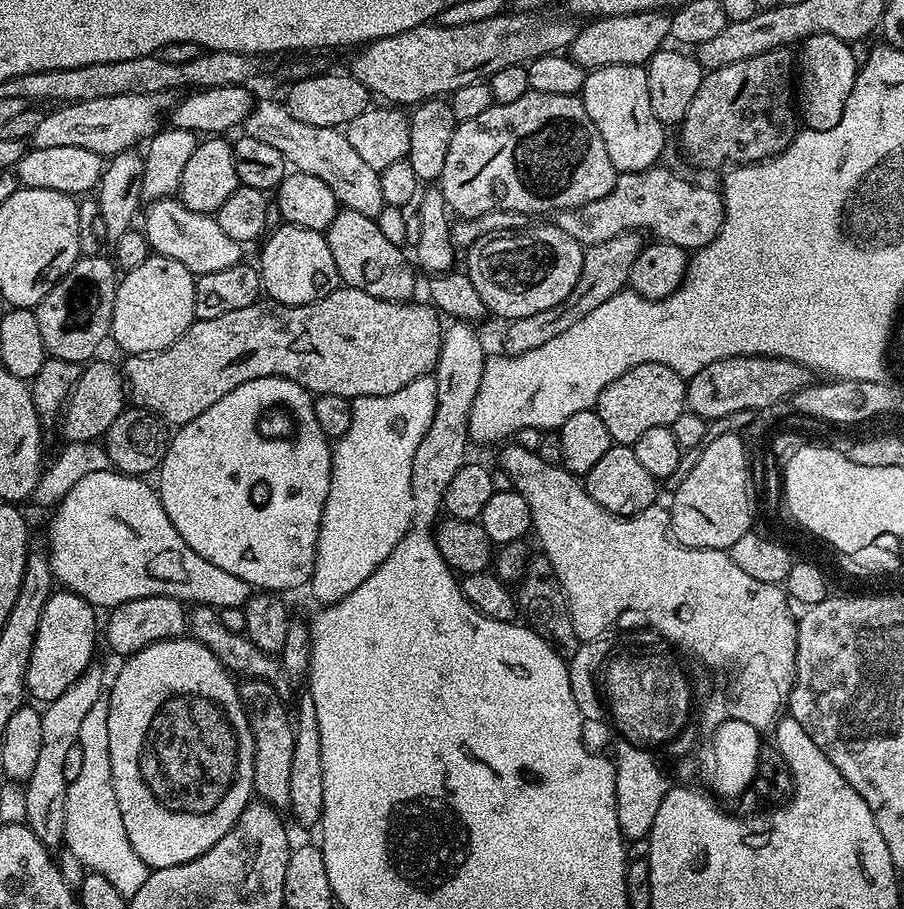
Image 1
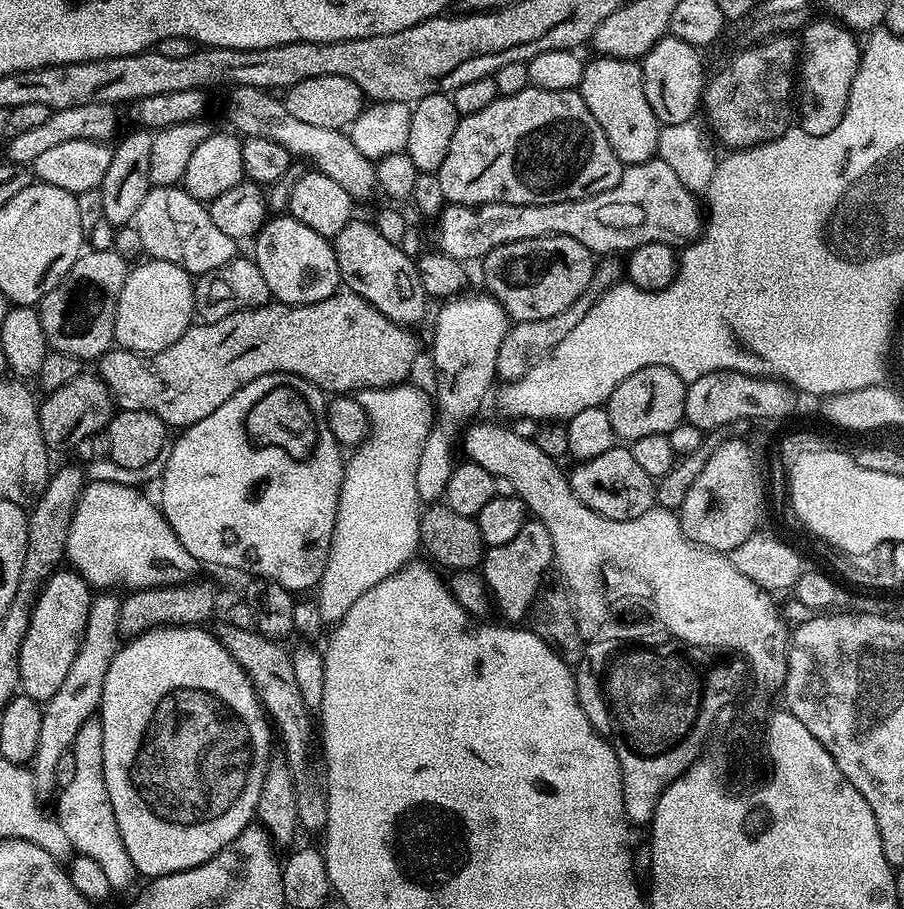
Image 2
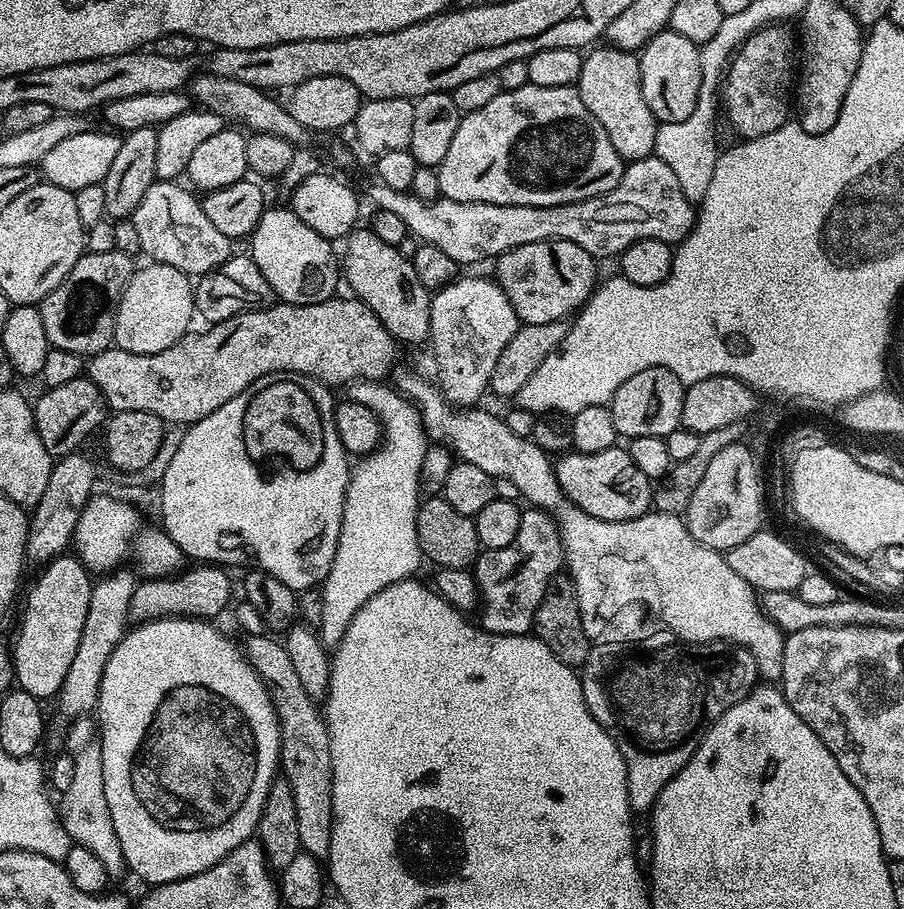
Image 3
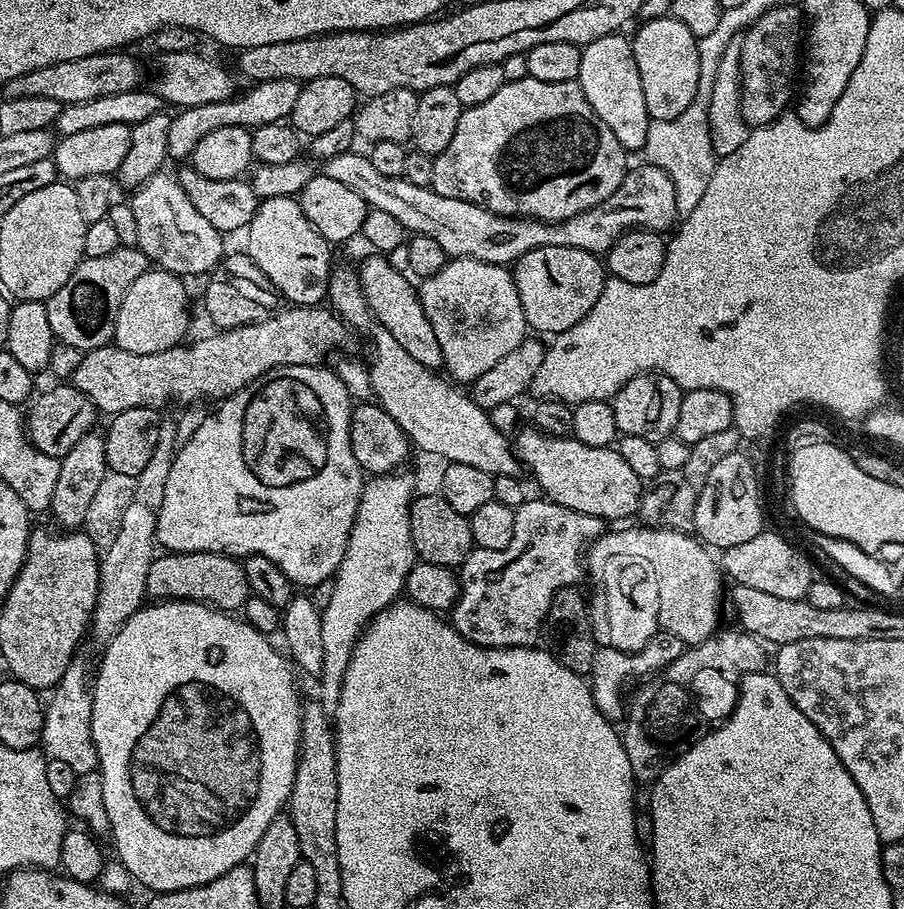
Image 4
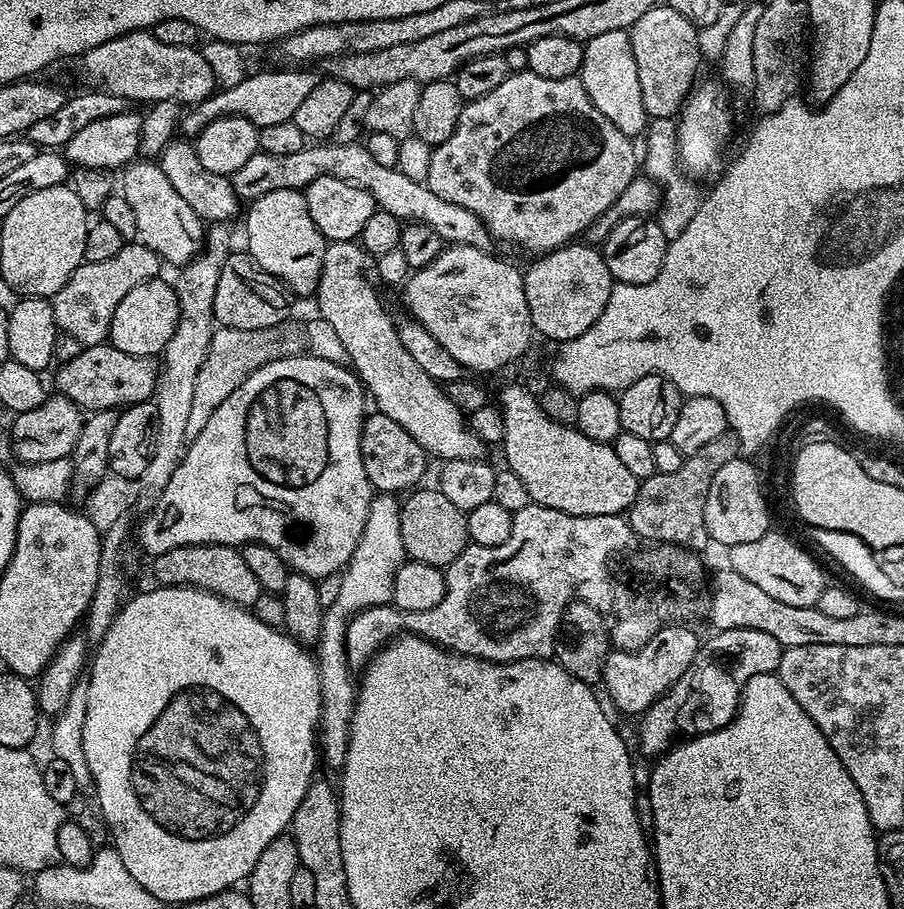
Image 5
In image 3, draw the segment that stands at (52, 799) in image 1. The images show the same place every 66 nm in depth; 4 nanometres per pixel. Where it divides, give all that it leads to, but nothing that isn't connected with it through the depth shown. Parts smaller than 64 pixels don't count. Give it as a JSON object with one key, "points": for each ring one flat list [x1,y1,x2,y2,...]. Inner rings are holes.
{"points":[[113,570,101,575,93,583,90,610,86,610,82,638,78,638,78,651,74,654,74,662,70,662,70,670,66,670,66,682,58,693,60,712,68,716,67,718,87,717,99,705,102,674,106,670,106,662,110,662,110,654,114,654,129,625,130,600,138,580,135,575,132,577,130,573,120,571]]}

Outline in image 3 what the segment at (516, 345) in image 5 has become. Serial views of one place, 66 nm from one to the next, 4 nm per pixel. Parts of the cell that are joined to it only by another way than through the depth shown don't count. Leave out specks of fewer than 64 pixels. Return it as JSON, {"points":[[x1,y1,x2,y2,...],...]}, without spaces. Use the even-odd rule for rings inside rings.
{"points":[[464,276,452,281,451,284,439,289,432,296,432,309,430,310,430,345,436,355,436,376,438,387,443,392,452,406,472,406,483,392,489,391,494,374,494,366,498,366,498,357,502,350,506,350,506,342,514,338,514,334,520,329,522,321,516,316,514,306,510,306,510,298,495,279,484,276]]}

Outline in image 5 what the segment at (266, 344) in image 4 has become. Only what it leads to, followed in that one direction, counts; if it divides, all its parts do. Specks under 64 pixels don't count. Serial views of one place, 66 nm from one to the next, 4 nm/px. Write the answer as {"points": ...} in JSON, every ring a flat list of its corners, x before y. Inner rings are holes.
{"points":[[105,342,85,346,78,358,59,365,55,370,55,391,70,398,79,408,94,413,107,408,123,410,129,404,151,401,156,391,158,364,153,357,126,354,126,350,118,350,111,342]]}

